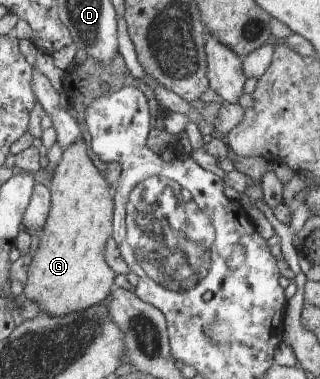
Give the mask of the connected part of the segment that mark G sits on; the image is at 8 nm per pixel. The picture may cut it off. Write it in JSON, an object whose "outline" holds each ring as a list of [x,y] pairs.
{"outline":[[[77,138],[62,152],[51,182],[51,214],[28,270],[23,298],[33,300],[51,316],[87,310],[109,299],[115,272],[107,261],[113,200],[109,180],[89,158],[87,141]]]}

